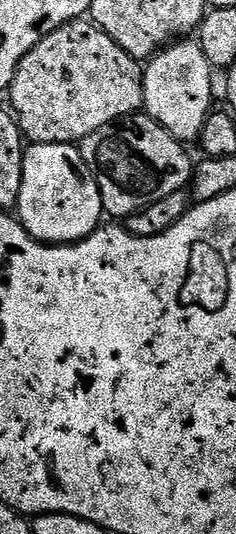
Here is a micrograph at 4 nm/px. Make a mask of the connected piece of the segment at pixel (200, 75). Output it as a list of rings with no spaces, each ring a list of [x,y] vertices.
[[[175,42],[162,49],[158,54],[152,56],[149,63],[143,68],[143,108],[146,115],[150,116],[152,120],[156,120],[174,140],[180,142],[198,141],[207,117],[213,111],[211,75],[213,75],[211,63],[205,58],[198,42]]]

